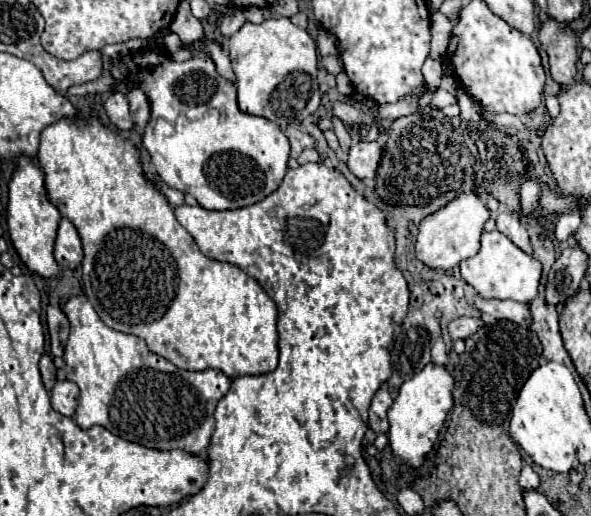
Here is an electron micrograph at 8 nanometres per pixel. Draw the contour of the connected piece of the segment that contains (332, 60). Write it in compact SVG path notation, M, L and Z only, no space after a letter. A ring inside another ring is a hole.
M327 55L327 57L323 57L323 59L321 59L321 65L323 65L325 71L331 73L331 75L337 75L339 71L343 71L343 63L341 63L341 59L339 59L337 55Z

